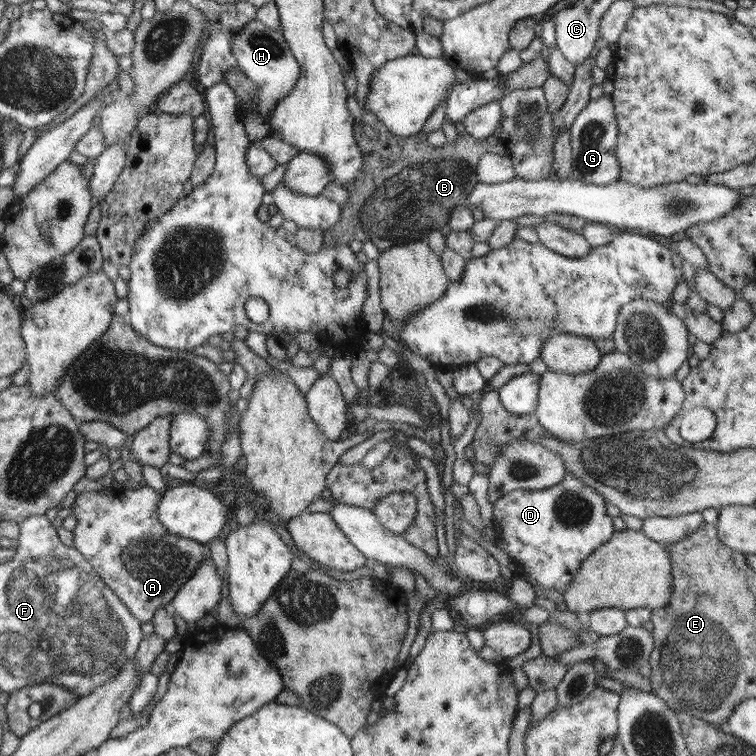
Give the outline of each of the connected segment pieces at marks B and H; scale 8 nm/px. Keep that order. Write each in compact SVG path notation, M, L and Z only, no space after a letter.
M360 123L356 125L354 137L362 153L362 170L354 182L344 184L348 191L348 200L340 204L342 219L330 231L323 234L323 246L335 248L336 245L348 245L353 240L372 242L382 252L399 245L410 245L412 242L425 240L432 231L441 230L449 224L451 212L467 209L468 197L477 179L477 166L483 154L494 152L508 157L508 147L494 135L478 140L467 132L458 133L452 142L442 147L428 143L424 131L412 136L398 136L388 130L381 132L376 128Z
M254 20L244 26L238 36L234 36L232 53L238 61L239 68L252 82L255 82L258 88L260 114L270 118L278 102L290 94L290 90L296 86L300 76L300 63L296 62L290 45L286 43L281 31L272 30L258 20Z

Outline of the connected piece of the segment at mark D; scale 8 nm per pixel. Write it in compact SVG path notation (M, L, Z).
M572 473L550 489L517 489L493 504L497 535L502 537L504 552L512 564L526 572L546 590L566 592L580 564L616 531L606 513L606 500L593 486L586 485Z

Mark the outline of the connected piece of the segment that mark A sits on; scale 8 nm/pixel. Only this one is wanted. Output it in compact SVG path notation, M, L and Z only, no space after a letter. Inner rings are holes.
M144 485L142 488L132 489L127 486L90 491L78 495L72 509L77 519L74 533L73 547L80 551L84 558L113 593L126 605L126 608L140 622L150 622L158 608L169 607L176 592L194 576L198 566L210 558L208 544L196 542L190 538L168 533L164 523L158 519L158 502L163 498L154 488Z

